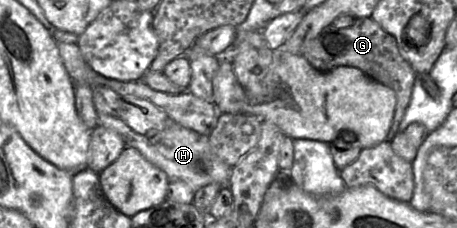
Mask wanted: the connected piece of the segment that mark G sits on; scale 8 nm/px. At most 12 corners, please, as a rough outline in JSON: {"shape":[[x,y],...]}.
{"shape":[[371,18],[325,27],[301,55],[316,70],[354,67],[391,88],[393,140],[416,73]]}

